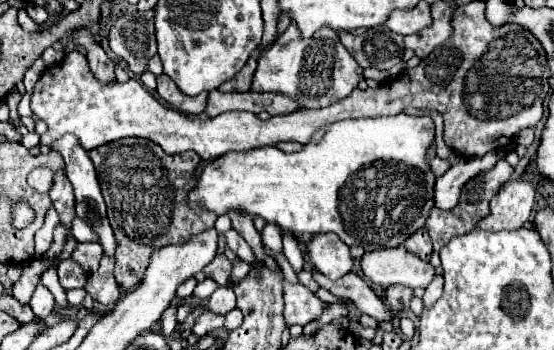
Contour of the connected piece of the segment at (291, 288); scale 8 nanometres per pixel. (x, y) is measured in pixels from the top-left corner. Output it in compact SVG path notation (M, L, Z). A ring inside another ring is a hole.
M282 278L284 284L284 318L288 324L300 324L306 326L310 320L316 320L322 316L322 312L328 308L328 302L320 300L314 292L310 292L304 284L290 284L286 278Z

